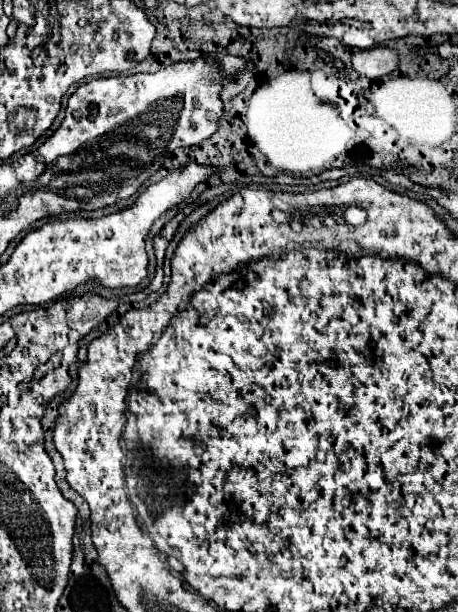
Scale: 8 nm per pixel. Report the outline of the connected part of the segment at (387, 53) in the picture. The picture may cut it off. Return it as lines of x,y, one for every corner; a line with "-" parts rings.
384,46
354,52
354,70
366,78
380,78
392,74
398,68
398,64
398,54

